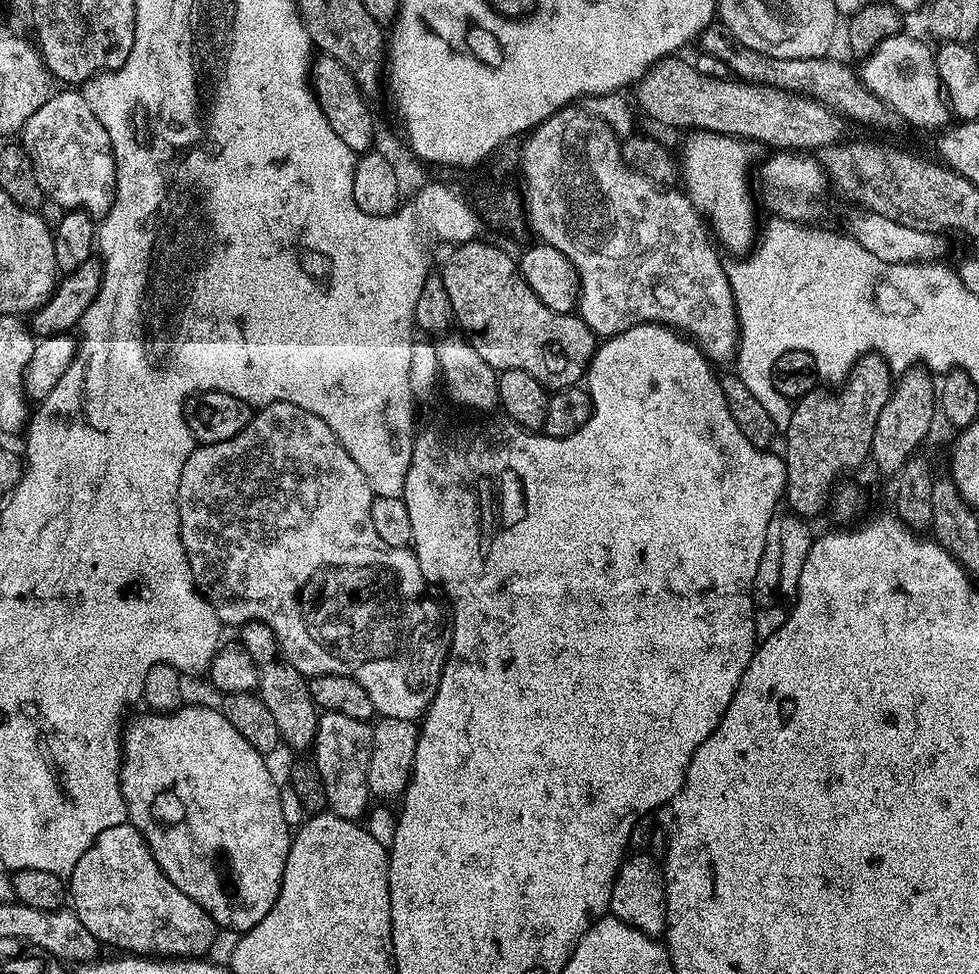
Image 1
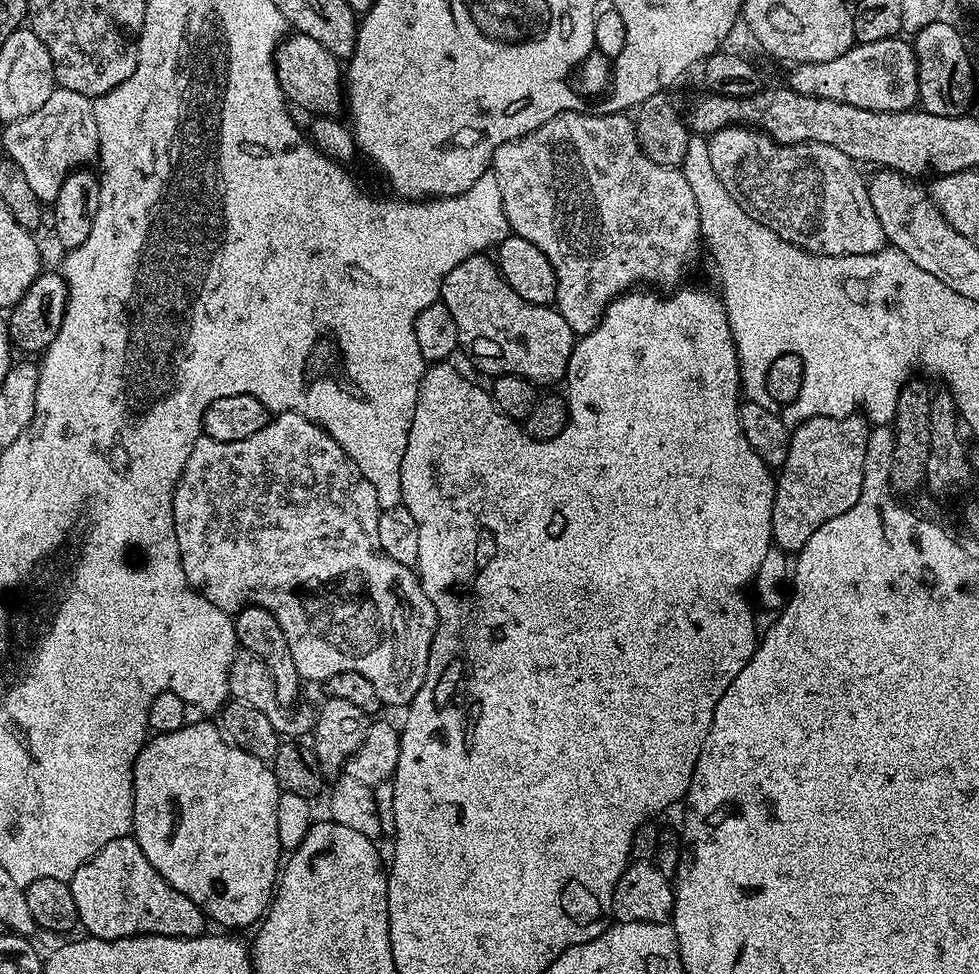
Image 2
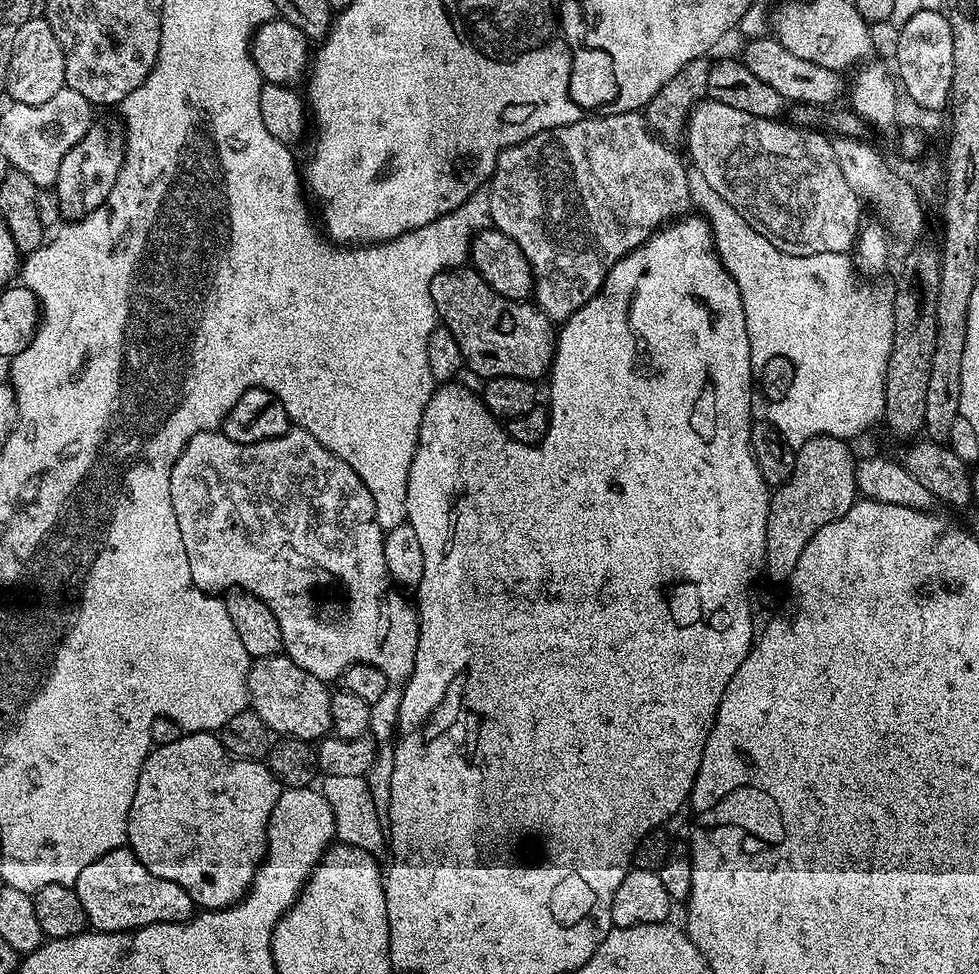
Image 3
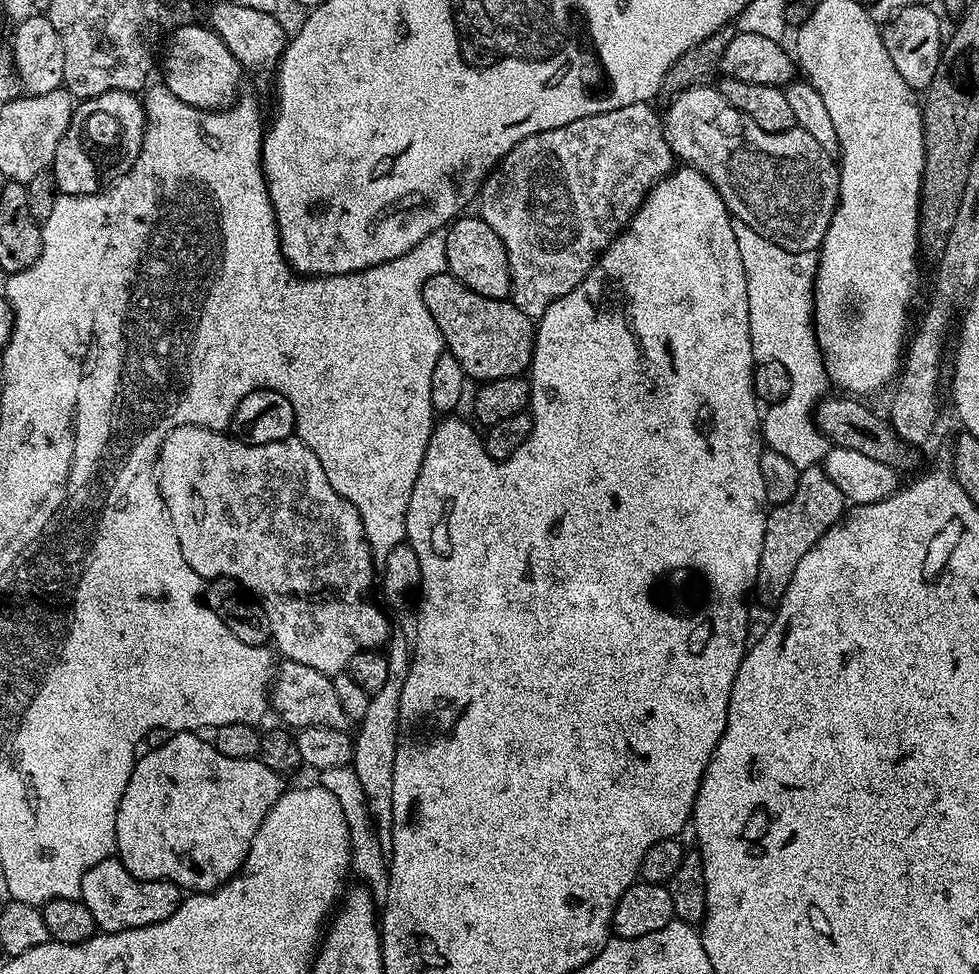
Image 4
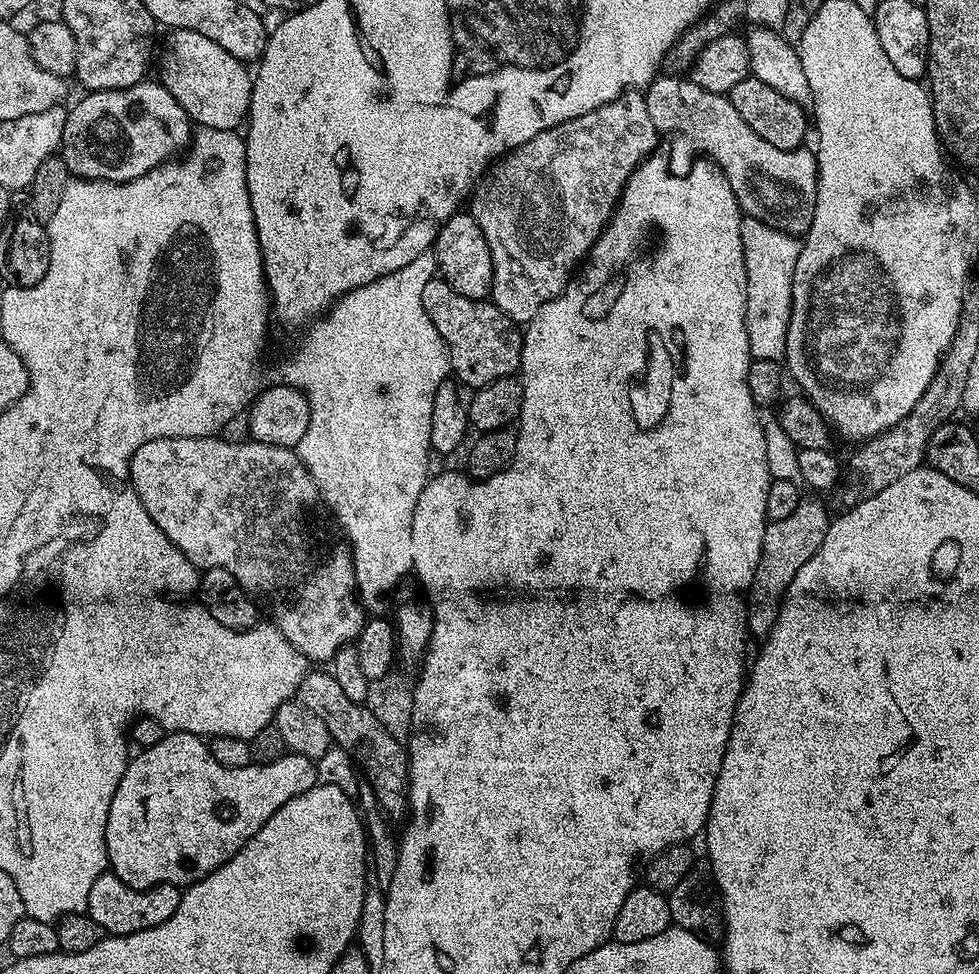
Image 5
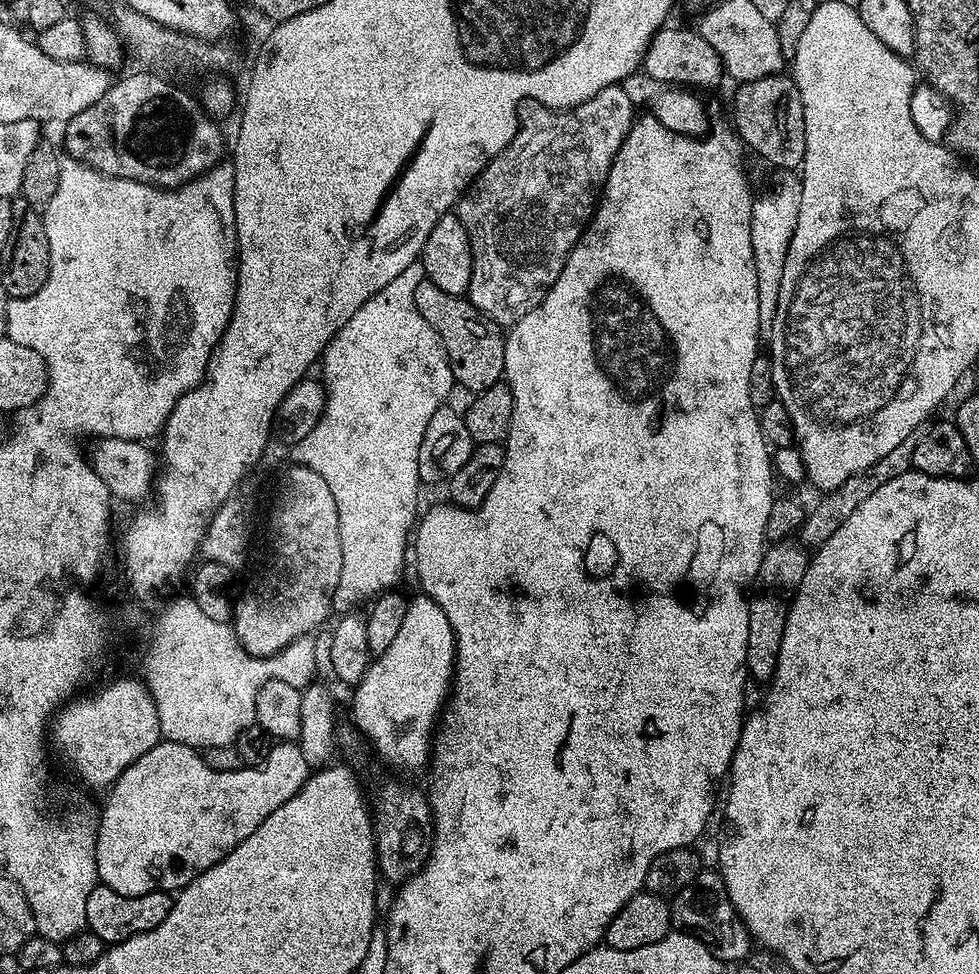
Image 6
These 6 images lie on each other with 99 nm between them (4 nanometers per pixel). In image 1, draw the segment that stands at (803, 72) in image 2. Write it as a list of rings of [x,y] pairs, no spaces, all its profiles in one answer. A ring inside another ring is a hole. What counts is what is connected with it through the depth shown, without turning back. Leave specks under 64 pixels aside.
[[[902,30],[896,36],[886,38],[886,42],[882,42],[882,46],[875,48],[869,56],[863,57],[861,64],[864,64],[858,68],[861,82],[882,103],[892,108],[905,125],[940,130],[949,123],[950,109],[944,89],[940,87],[933,45],[916,36],[907,36],[907,31]]]

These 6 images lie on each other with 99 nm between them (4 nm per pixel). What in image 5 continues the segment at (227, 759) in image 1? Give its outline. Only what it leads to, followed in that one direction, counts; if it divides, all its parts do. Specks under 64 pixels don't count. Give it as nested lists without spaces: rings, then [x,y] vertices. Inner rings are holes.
[[[168,732],[157,745],[147,745],[144,750],[129,759],[128,769],[114,790],[106,818],[108,868],[131,888],[198,883],[218,870],[218,866],[230,862],[230,858],[234,858],[234,854],[266,826],[268,819],[290,802],[290,798],[306,794],[306,790],[318,783],[317,761],[305,756],[285,754],[269,764],[253,762],[241,768],[227,768],[210,754],[201,737],[189,732]]]

